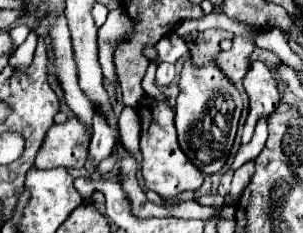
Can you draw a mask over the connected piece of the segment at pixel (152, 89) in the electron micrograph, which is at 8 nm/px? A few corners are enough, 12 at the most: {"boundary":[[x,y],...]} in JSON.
{"boundary":[[151,62],[143,78],[143,90],[147,96],[165,100],[155,84],[155,68]]}

